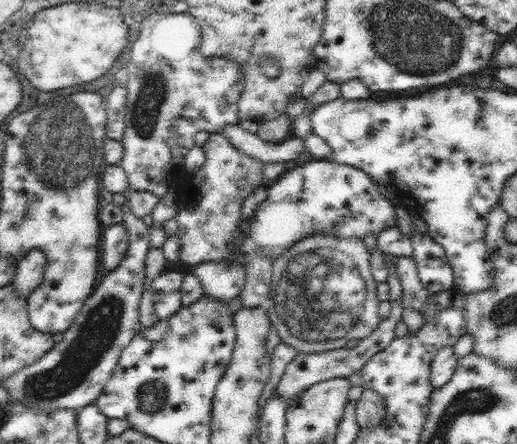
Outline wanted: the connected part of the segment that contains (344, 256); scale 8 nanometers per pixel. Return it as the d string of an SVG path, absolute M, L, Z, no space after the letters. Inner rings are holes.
M314 233L276 258L271 277L273 296L266 298L259 307L268 314L281 342L296 349L297 353L322 353L346 347L349 340L370 336L381 321L370 254L362 238L336 238L330 233Z

